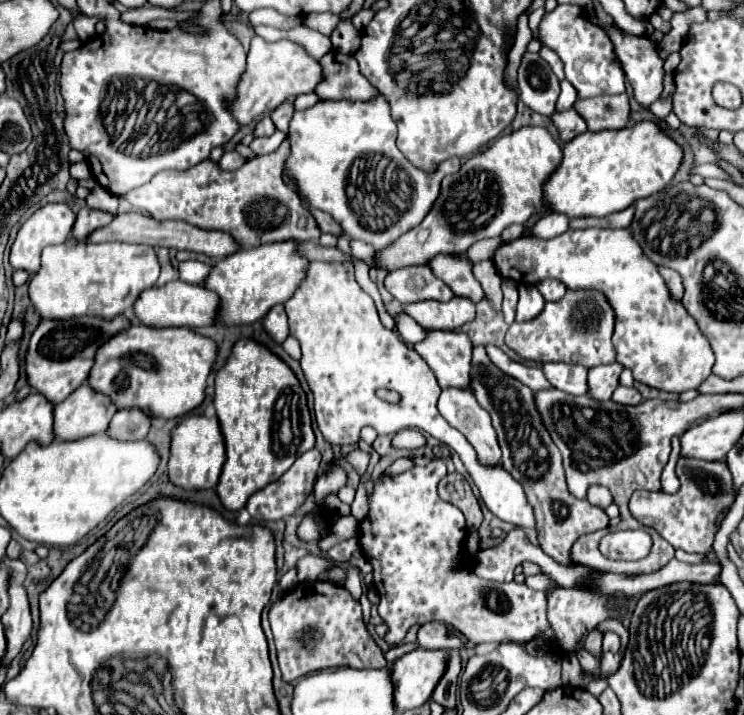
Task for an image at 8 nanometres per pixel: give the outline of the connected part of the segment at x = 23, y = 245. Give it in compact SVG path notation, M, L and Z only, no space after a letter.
M49 203L49 205L41 207L41 209L37 209L21 225L21 229L19 229L17 237L15 237L15 243L11 247L11 259L9 259L11 267L13 269L23 269L27 273L35 273L39 269L39 257L41 257L43 247L65 243L69 239L69 235L71 235L73 223L75 223L75 213L65 203Z

